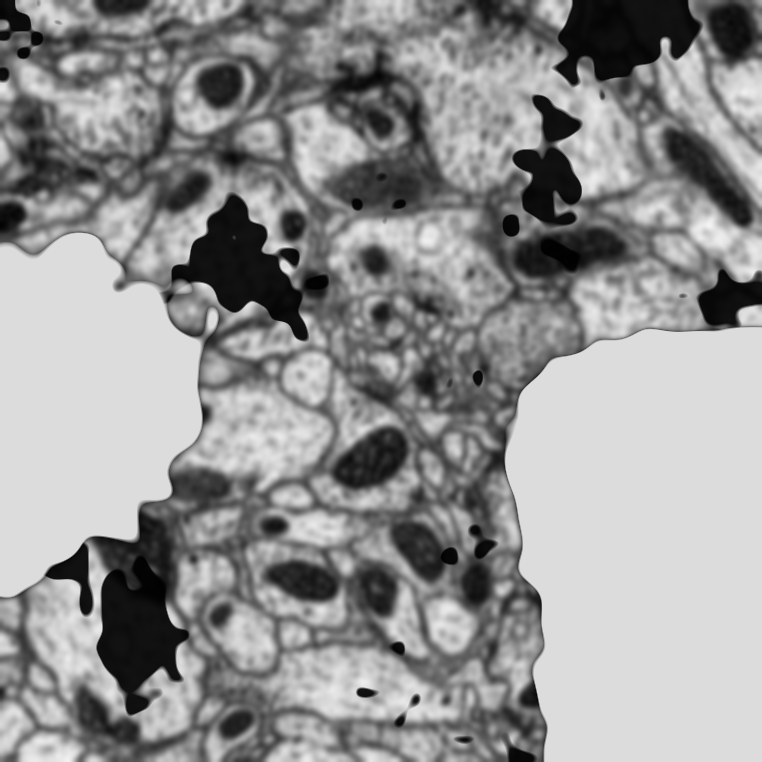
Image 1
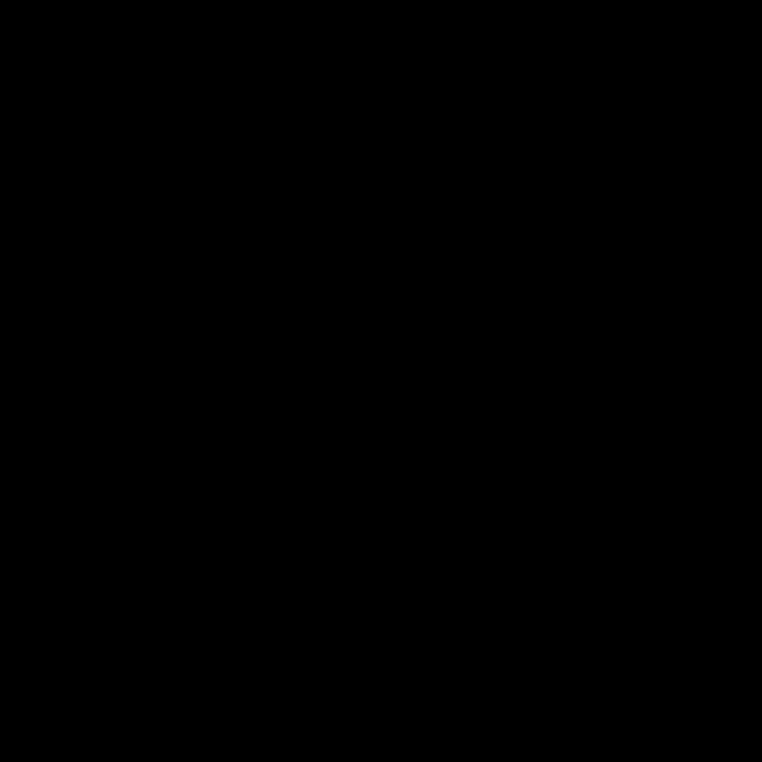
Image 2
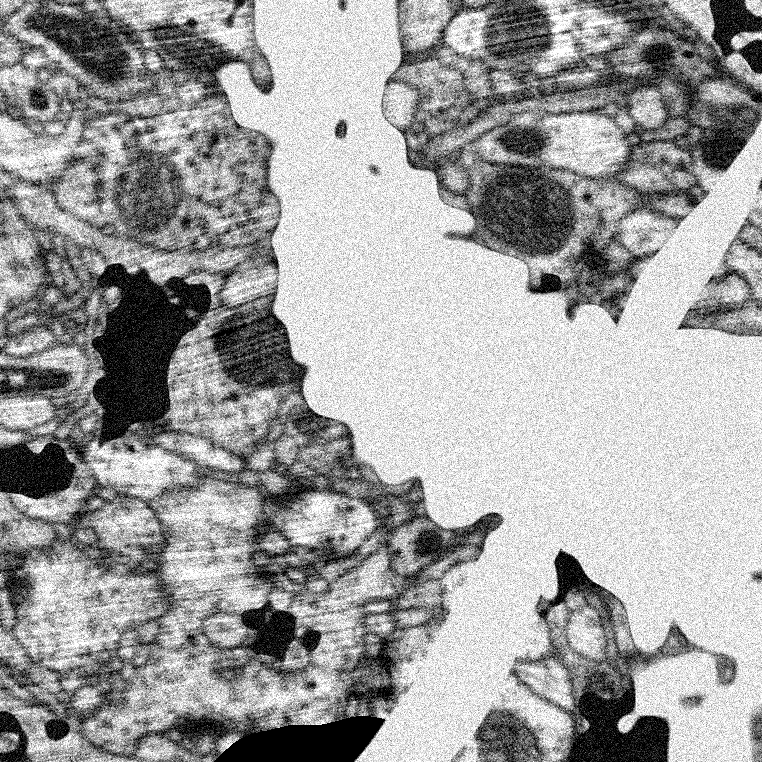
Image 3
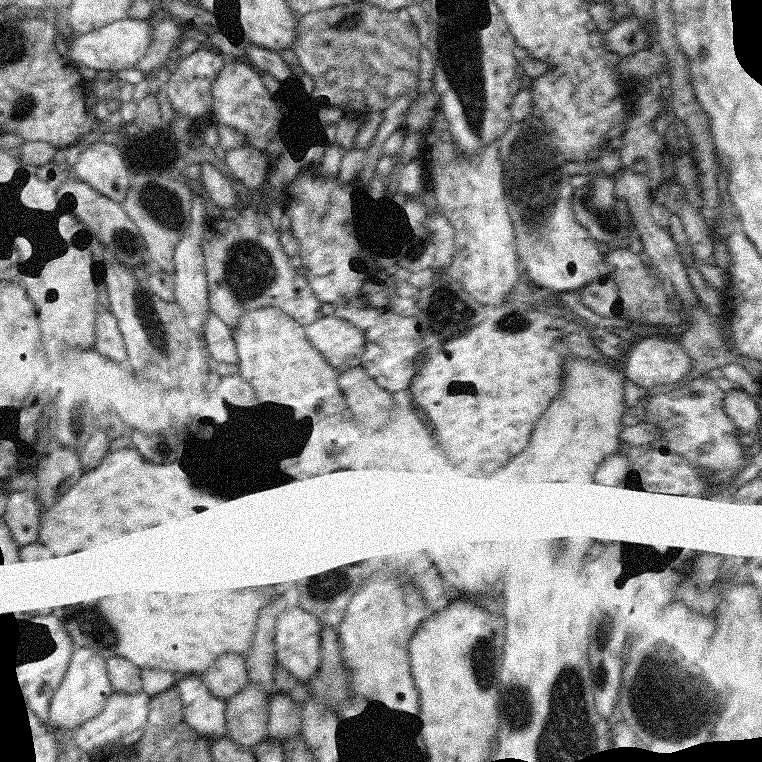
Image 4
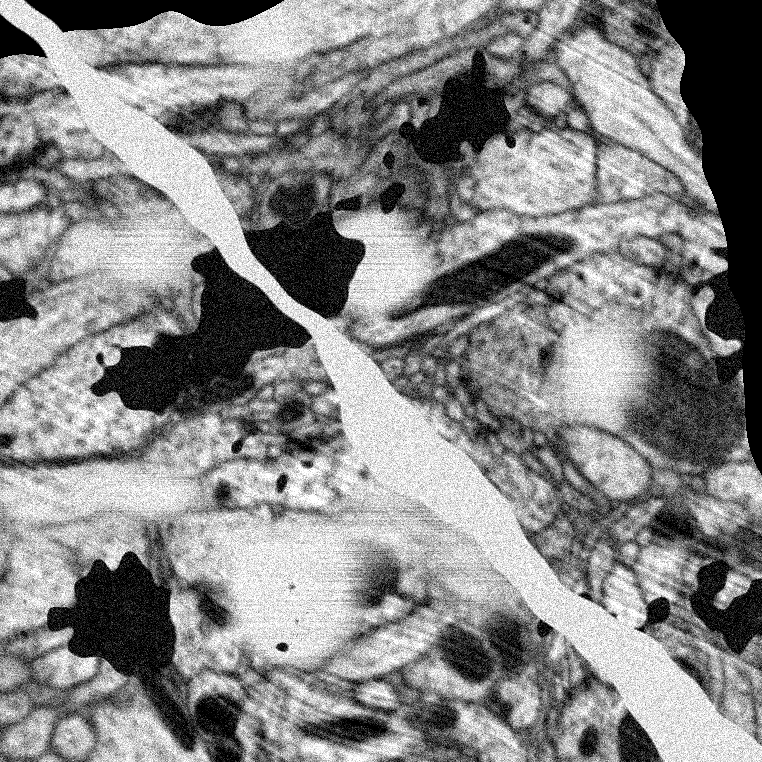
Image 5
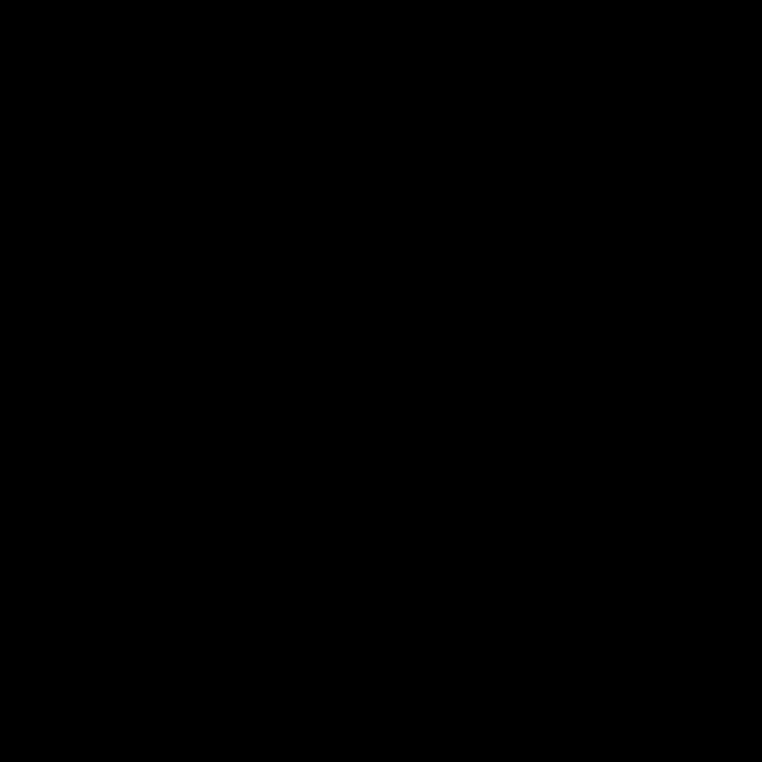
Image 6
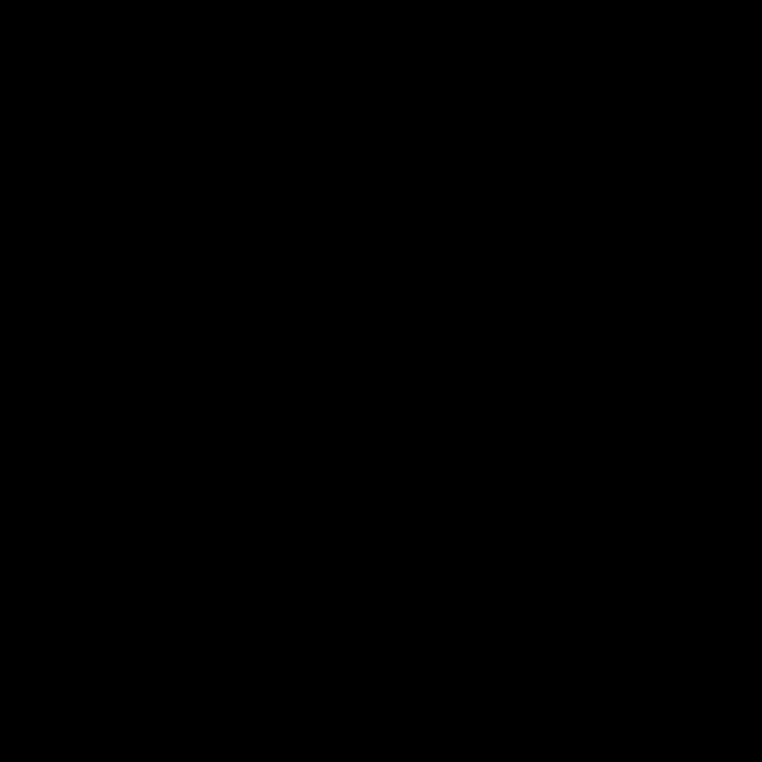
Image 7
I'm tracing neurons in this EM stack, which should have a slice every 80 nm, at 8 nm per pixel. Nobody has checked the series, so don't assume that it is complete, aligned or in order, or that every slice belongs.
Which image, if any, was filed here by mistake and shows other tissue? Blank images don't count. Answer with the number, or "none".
3

